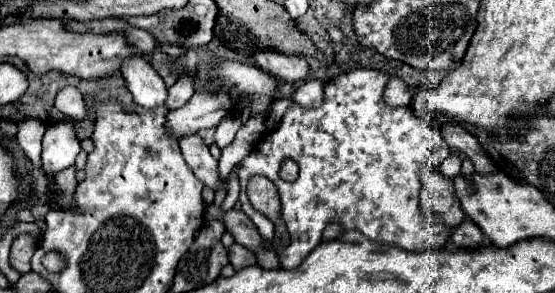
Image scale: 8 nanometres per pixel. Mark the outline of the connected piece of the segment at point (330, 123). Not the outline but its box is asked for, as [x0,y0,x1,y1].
[240,70,450,268]

